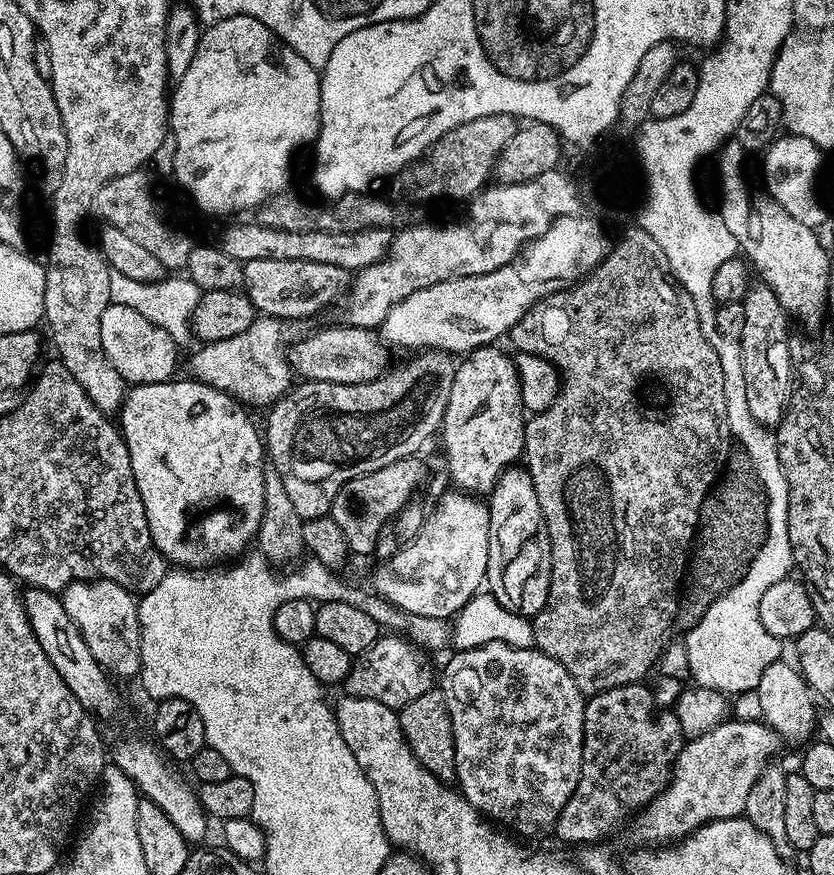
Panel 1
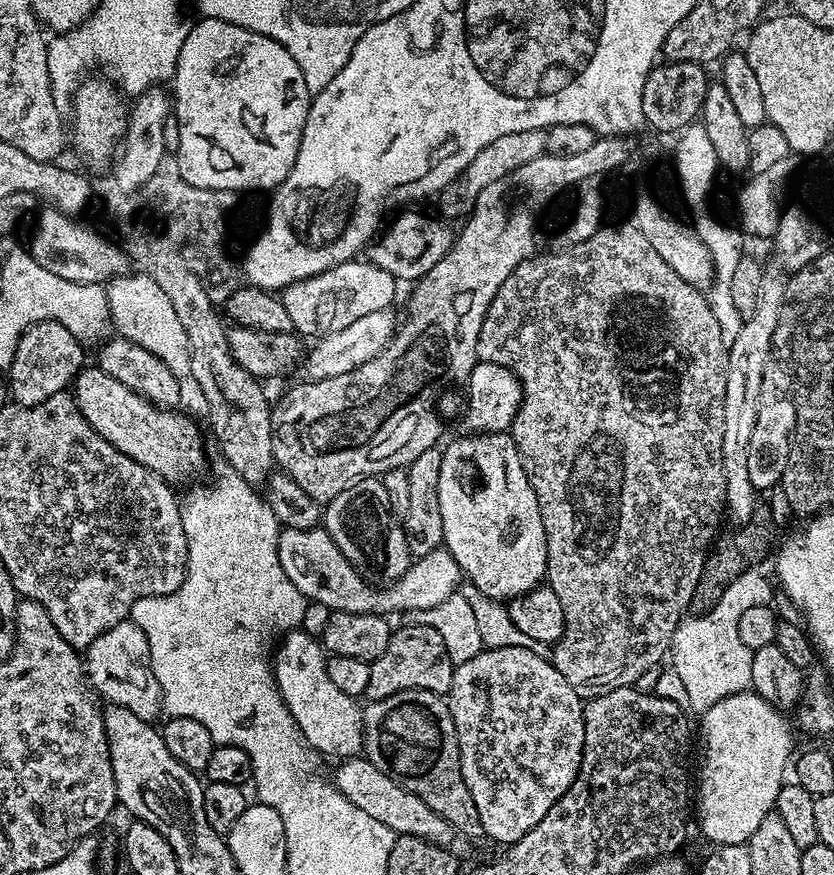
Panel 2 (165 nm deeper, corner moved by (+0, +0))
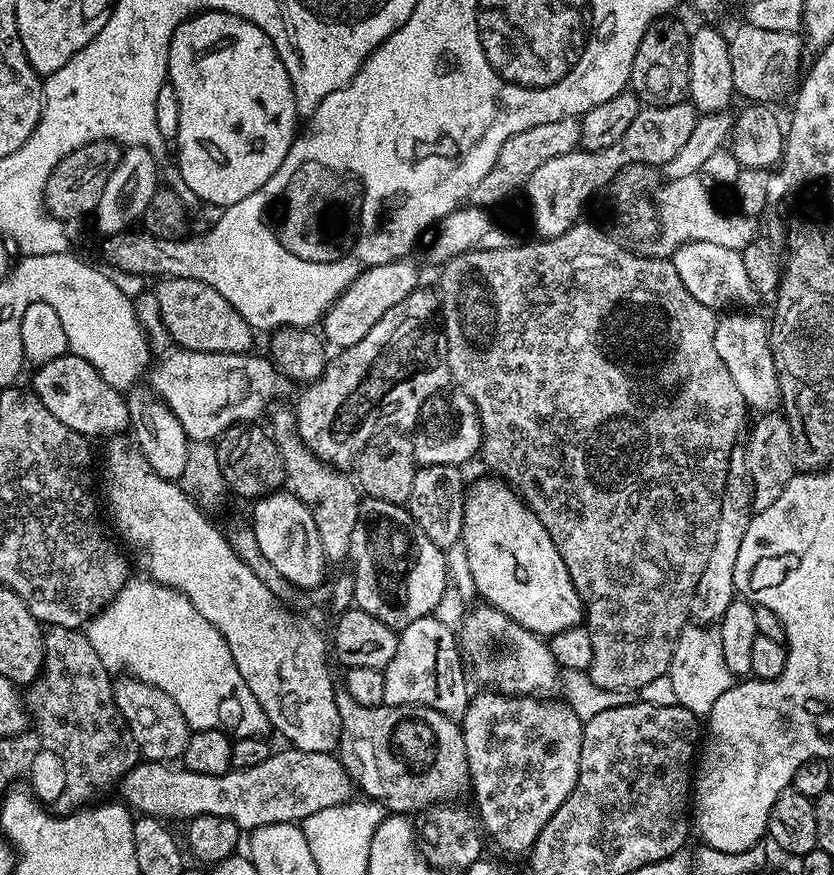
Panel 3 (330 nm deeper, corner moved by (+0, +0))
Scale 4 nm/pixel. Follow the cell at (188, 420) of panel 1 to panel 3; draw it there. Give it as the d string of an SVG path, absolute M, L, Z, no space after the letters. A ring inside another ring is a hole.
M65 354L39 365L33 372L36 373L30 383L31 391L35 392L42 406L62 422L62 426L70 426L70 430L89 438L112 438L129 427L127 402L121 389L105 382L102 374L98 374L86 358Z

